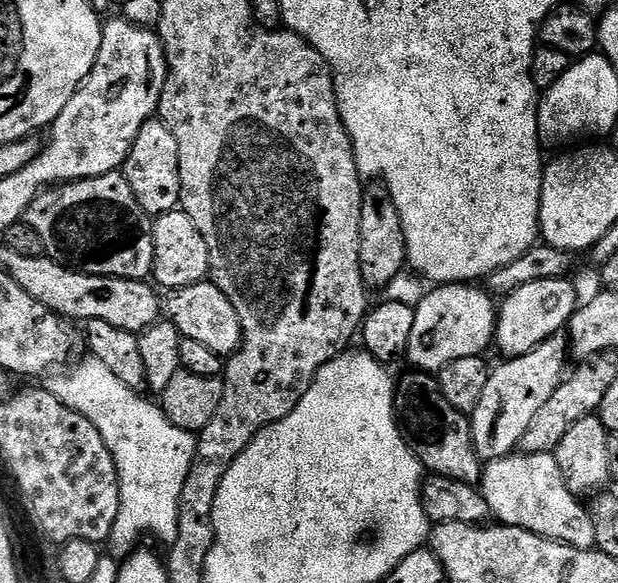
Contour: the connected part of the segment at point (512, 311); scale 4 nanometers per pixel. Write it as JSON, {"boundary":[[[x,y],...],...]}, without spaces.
{"boundary":[[[568,277],[556,278],[555,280],[535,280],[535,284],[523,284],[515,292],[504,295],[497,311],[497,328],[495,331],[496,349],[502,350],[505,358],[518,358],[527,352],[531,352],[543,340],[560,335],[569,325],[569,319],[577,310],[579,299],[577,290],[569,283]]]}

